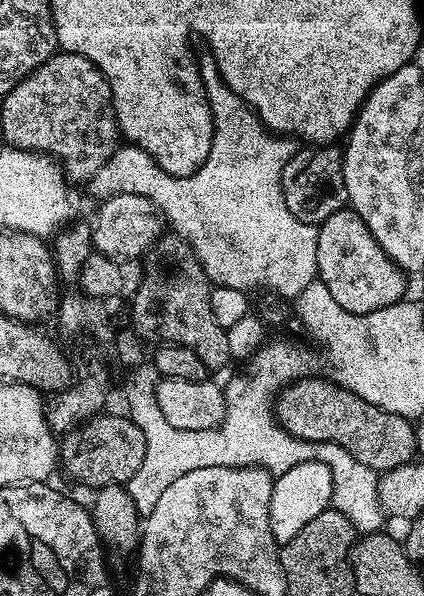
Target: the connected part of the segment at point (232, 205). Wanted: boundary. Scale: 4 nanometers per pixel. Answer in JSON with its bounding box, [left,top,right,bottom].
[88,53,318,300]

